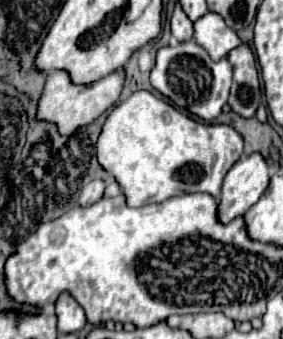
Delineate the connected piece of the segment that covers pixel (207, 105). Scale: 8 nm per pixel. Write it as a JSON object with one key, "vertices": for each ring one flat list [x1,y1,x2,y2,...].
{"vertices":[[194,40,180,42,176,46,164,46,156,52,156,64,150,74,150,84,172,104,186,108,190,114,196,114,202,120,214,120,222,106,228,100,230,84,232,84,232,66,228,58,212,60,210,54,196,44]]}

